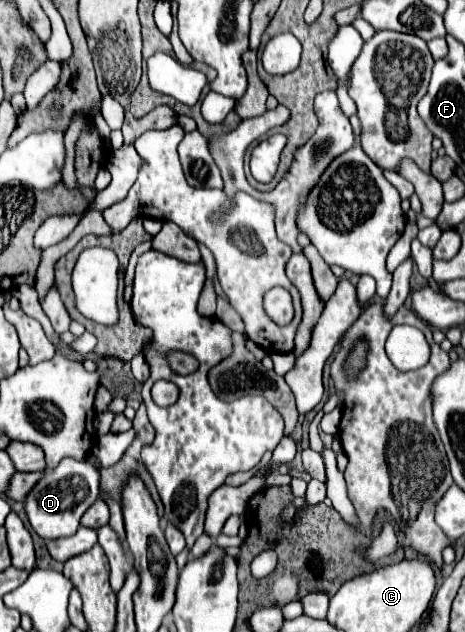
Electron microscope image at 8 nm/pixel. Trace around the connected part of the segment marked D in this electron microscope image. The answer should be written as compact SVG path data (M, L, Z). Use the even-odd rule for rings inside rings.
M62 459L56 469L44 469L38 483L32 487L32 491L24 499L26 517L32 525L32 529L42 539L58 539L74 535L74 531L80 527L82 513L98 499L98 479L100 471L88 461L76 461L76 459Z

